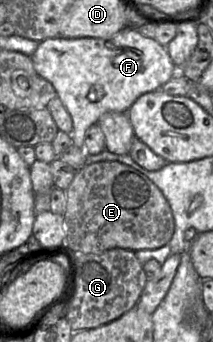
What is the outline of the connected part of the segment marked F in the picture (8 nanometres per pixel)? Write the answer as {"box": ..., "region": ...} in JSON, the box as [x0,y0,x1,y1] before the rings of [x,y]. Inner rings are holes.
{"box":[30,27,177,148],"region":[[[125,27],[108,38],[48,38],[39,43],[30,57],[38,75],[52,84],[57,96],[70,114],[73,121],[70,136],[73,144],[78,148],[84,148],[86,131],[90,126],[98,123],[104,114],[127,113],[141,95],[160,89],[177,74],[177,67],[171,60],[166,46],[155,39],[143,36],[137,28],[132,27]]]}

